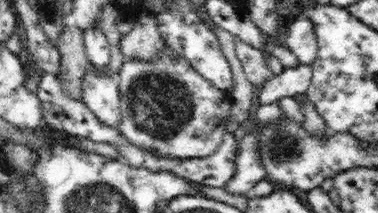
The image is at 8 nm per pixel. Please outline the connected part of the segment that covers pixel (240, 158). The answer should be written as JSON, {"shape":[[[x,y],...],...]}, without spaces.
{"shape":[[[249,129],[240,144],[235,159],[235,172],[223,187],[232,195],[247,195],[252,193],[252,187],[266,179],[265,169],[257,157],[257,141]]]}

